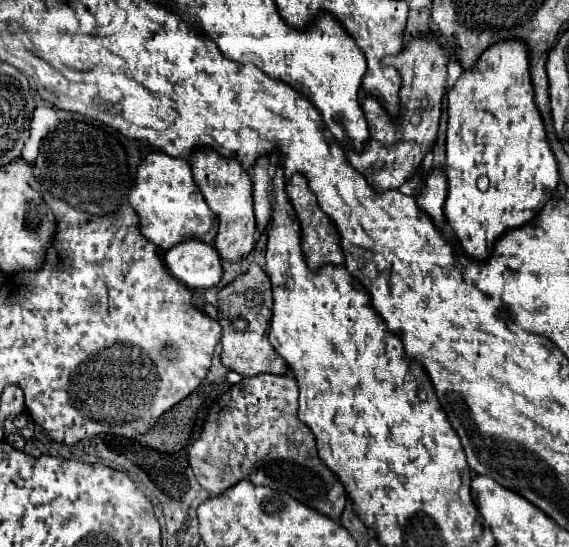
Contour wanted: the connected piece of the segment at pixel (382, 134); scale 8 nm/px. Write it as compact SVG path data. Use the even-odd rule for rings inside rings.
M419 35L419 37L413 37L401 53L389 55L385 61L393 65L401 75L399 117L393 119L389 113L385 113L385 109L373 95L367 95L361 101L361 109L367 117L371 139L361 153L355 153L355 151L347 153L349 163L367 179L369 185L375 187L377 193L399 189L407 179L415 175L423 157L431 151L437 139L443 97L447 93L449 53L441 49L435 37Z

